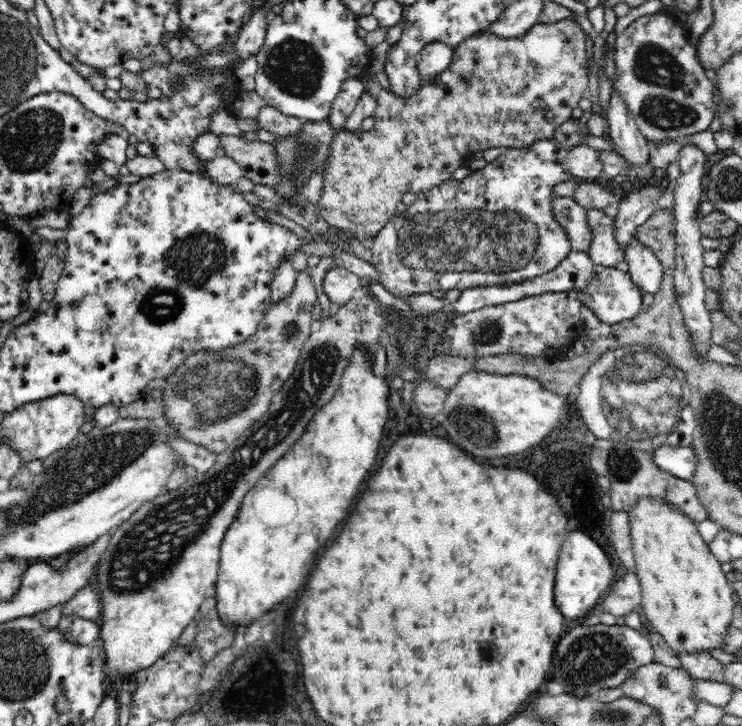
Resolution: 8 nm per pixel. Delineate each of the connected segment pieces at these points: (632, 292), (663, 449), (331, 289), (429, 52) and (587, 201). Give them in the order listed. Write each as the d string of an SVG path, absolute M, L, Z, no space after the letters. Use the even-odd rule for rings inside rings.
M601 268L582 297L598 322L612 326L637 318L642 313L643 295L629 273L617 268Z
M664 444L654 453L655 464L667 474L688 482L697 474L699 457L692 445L674 447Z
M344 266L328 270L323 280L323 291L330 302L339 307L348 304L353 299L354 292L364 287L360 277L346 270Z
M433 40L425 44L416 56L421 80L424 82L428 79L435 79L435 76L450 64L454 51L455 46L446 41Z
M579 181L579 187L573 198L587 209L601 210L612 220L616 220L621 199L616 197L616 192L607 190L604 185Z

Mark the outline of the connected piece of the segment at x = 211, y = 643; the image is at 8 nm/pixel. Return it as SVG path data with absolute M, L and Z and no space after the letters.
M215 598L205 599L193 618L197 624L194 642L206 662L211 661L220 650L230 646L236 634L235 628L224 626L220 622L219 616L216 616L215 606Z

